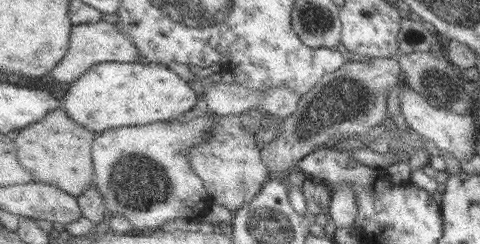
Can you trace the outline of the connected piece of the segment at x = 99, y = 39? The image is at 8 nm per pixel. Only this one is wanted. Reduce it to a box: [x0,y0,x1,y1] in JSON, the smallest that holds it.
[49,22,143,83]

